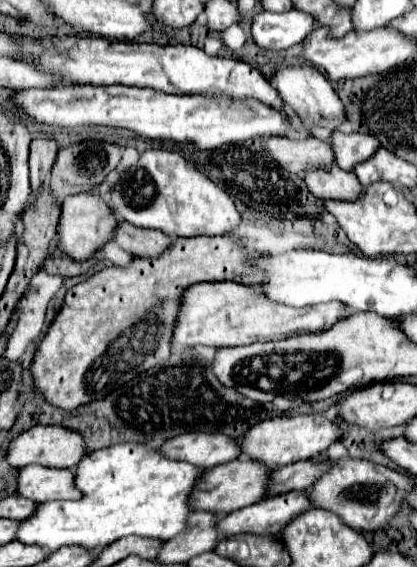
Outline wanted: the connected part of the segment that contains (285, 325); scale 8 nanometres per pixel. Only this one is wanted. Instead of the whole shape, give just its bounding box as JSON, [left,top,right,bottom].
[171,281,343,347]

